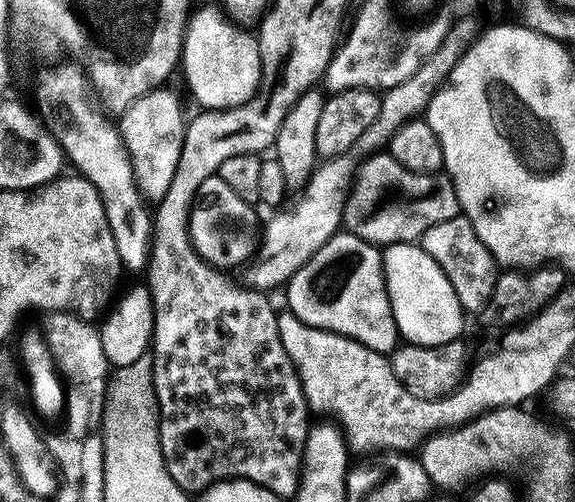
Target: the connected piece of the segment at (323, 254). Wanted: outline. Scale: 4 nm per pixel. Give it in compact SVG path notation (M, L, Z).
M337 231L288 280L286 292L287 308L304 325L341 333L375 353L388 355L397 348L396 320L388 298L388 284L384 282L381 250L355 233Z

